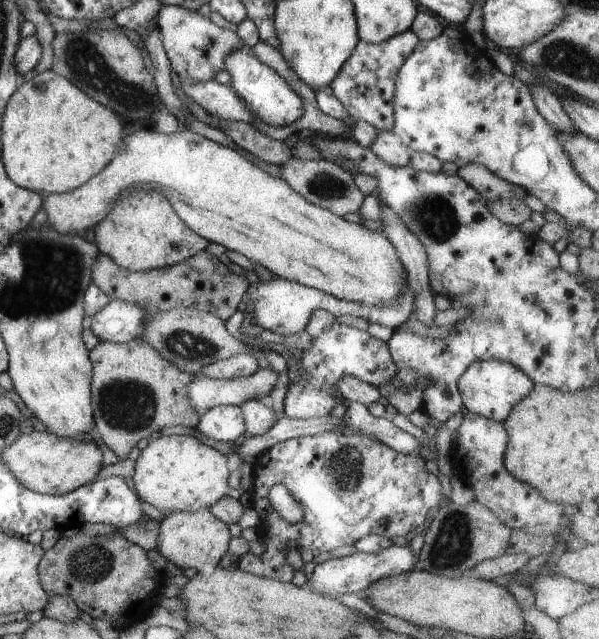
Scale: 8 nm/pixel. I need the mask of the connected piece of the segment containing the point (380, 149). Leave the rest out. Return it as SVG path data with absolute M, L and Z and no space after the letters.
M390 129L377 130L375 139L369 146L387 165L406 166L412 151Z

